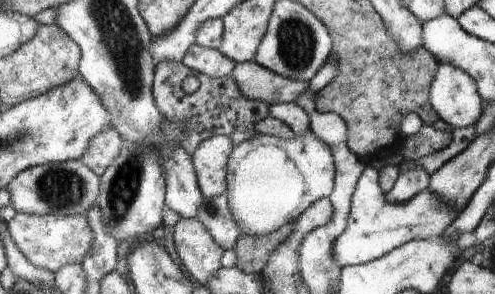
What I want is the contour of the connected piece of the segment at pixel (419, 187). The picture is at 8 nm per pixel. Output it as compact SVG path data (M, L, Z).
M410 168L399 172L398 180L394 188L385 196L386 200L402 204L418 196L429 188L431 174L428 174L424 168Z

